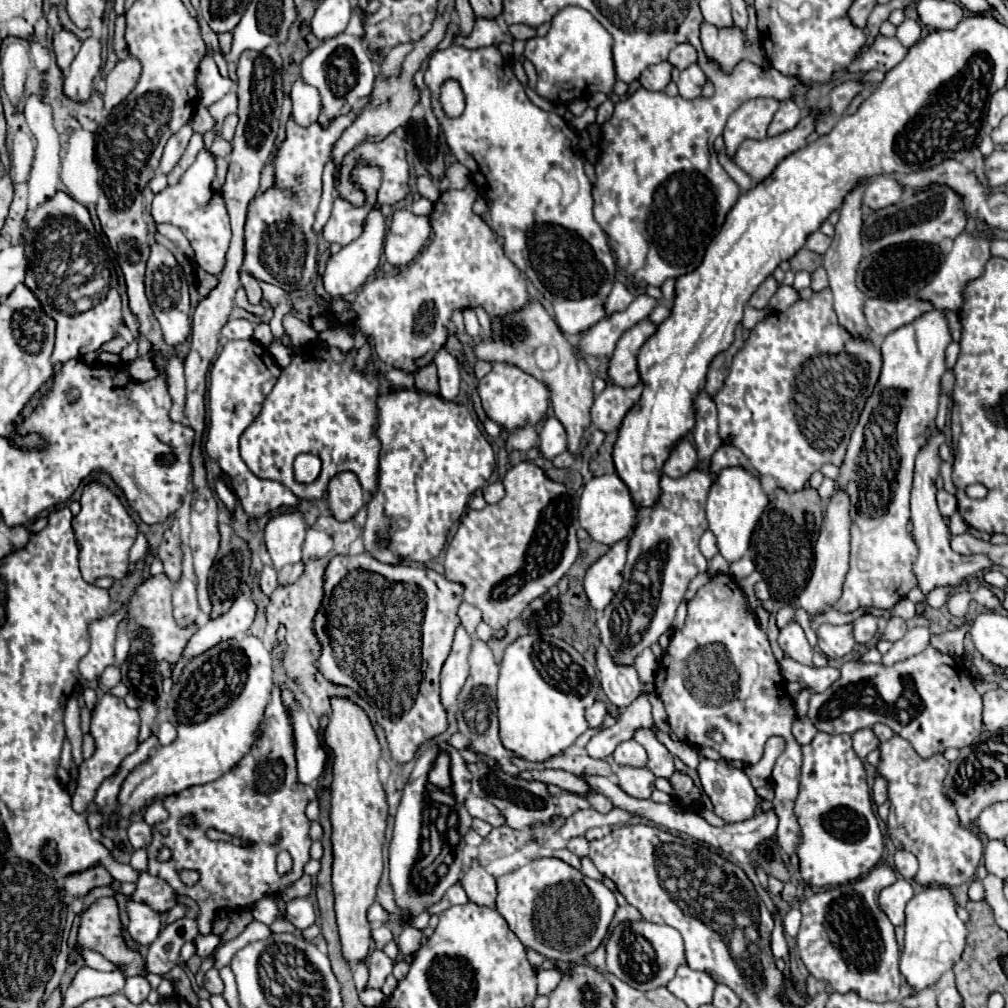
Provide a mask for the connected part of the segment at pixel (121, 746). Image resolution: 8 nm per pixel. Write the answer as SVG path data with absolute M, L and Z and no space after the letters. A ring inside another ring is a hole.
M104 693L102 699L96 703L94 713L92 713L92 725L90 725L90 735L94 737L96 751L90 759L86 759L80 765L80 775L78 775L78 785L72 795L72 807L76 813L84 813L86 807L92 803L96 789L104 779L114 775L118 765L122 763L124 757L136 751L138 747L138 729L140 729L140 717L136 709L126 707L126 703L120 697L114 697L110 693Z

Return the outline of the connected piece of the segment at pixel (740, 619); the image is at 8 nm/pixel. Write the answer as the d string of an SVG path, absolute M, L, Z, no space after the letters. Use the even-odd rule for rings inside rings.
M714 575L704 587L698 589L696 597L688 603L688 617L682 629L678 629L672 635L670 647L666 649L658 671L654 679L654 687L658 697L662 699L666 713L668 713L668 723L676 737L692 747L712 747L716 749L724 759L734 759L742 761L746 765L754 765L760 761L764 753L764 745L770 737L778 735L786 741L784 751L776 759L776 787L774 787L774 809L780 819L776 839L782 845L782 849L792 855L796 853L796 845L800 839L798 823L794 819L794 799L798 795L798 771L802 765L802 753L800 745L790 733L790 727L796 719L794 703L792 697L786 693L786 681L780 673L778 661L772 655L770 641L766 633L758 627L756 617L752 609L746 605L744 595L740 585L730 577L730 575ZM710 727L716 727L718 731L724 733L722 743L714 743L706 731Z

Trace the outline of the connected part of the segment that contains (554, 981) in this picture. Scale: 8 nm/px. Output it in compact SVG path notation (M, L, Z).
M538 969L536 979L538 979L538 995L550 995L550 991L560 983L562 973L558 969Z

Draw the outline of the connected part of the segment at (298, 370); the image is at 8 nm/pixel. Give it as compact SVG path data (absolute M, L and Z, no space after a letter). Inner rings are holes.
M318 343L294 351L290 367L282 369L258 419L240 439L240 455L256 477L278 481L300 499L306 499L306 491L326 487L336 475L336 469L350 469L356 473L362 489L374 495L378 489L381 451L381 444L374 435L378 379L372 363L368 363L366 375L356 373L352 369L354 355L356 351L342 355L338 349L324 349ZM300 453L314 453L322 459L322 473L310 485L294 481L292 463Z

